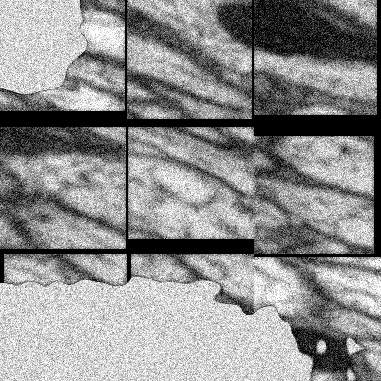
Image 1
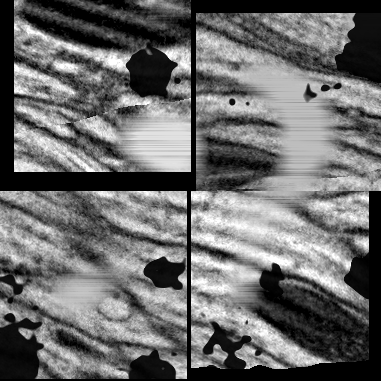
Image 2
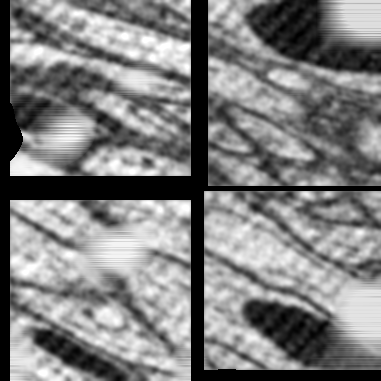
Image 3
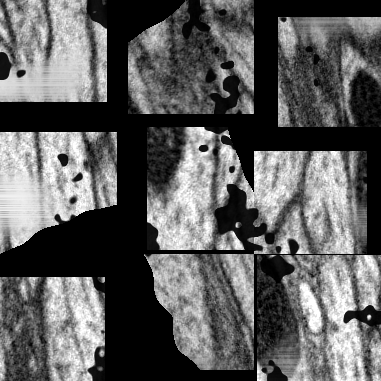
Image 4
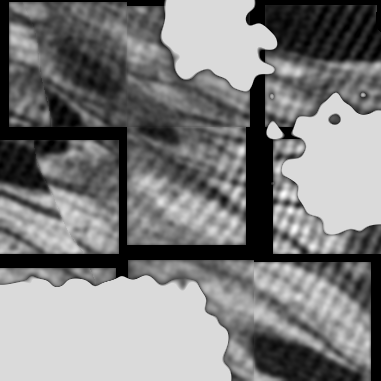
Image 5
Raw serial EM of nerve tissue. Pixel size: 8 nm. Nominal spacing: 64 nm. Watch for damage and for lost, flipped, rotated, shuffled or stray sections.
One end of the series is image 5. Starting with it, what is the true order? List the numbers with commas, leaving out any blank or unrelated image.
5, 4, 3, 2, 1

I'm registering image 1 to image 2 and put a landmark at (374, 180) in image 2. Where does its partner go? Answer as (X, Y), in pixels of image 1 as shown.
(155, 168)

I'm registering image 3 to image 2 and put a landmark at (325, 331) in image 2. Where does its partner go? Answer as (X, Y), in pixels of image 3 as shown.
(313, 341)

